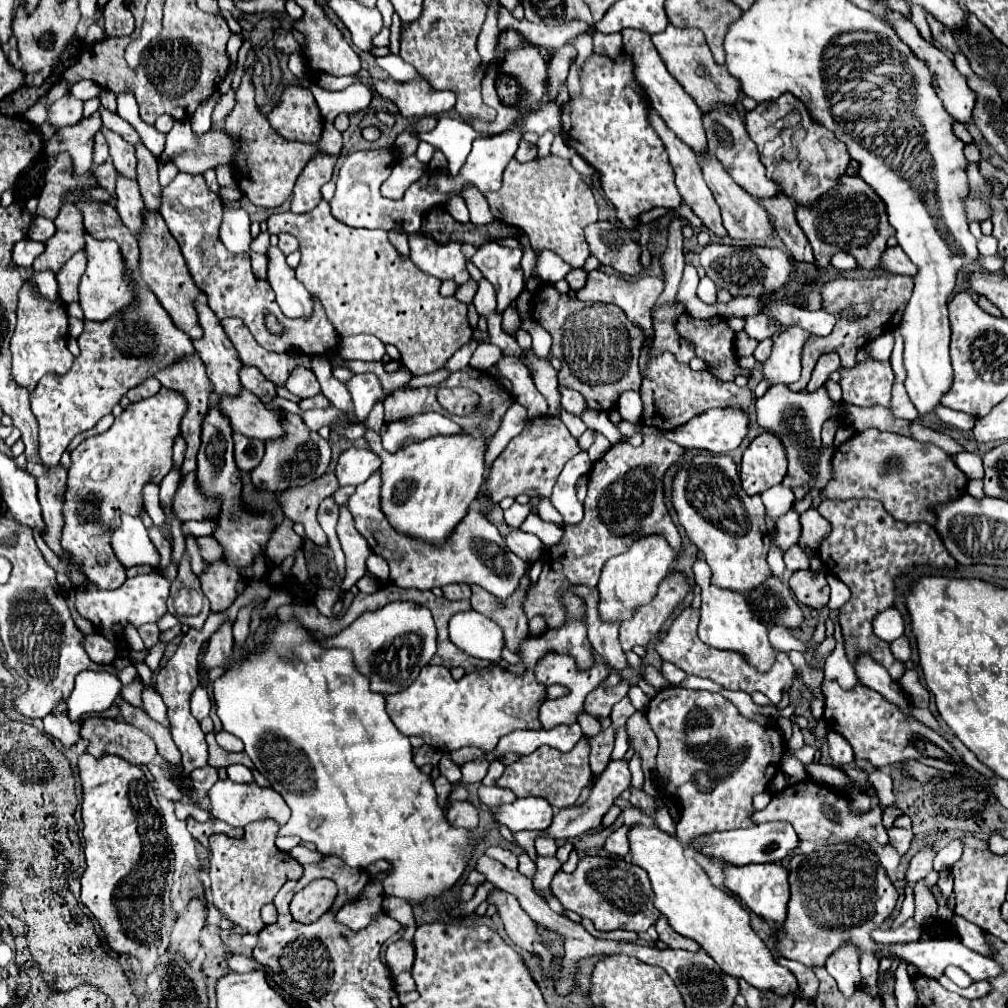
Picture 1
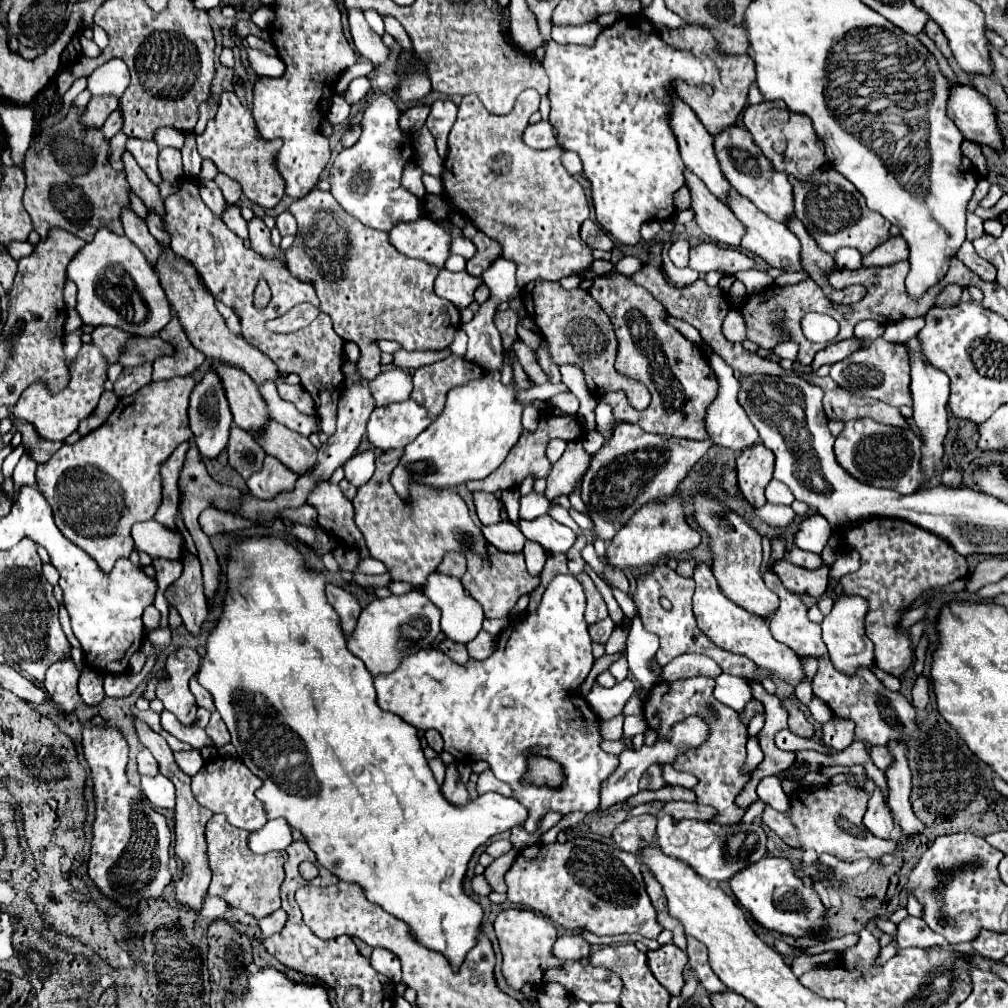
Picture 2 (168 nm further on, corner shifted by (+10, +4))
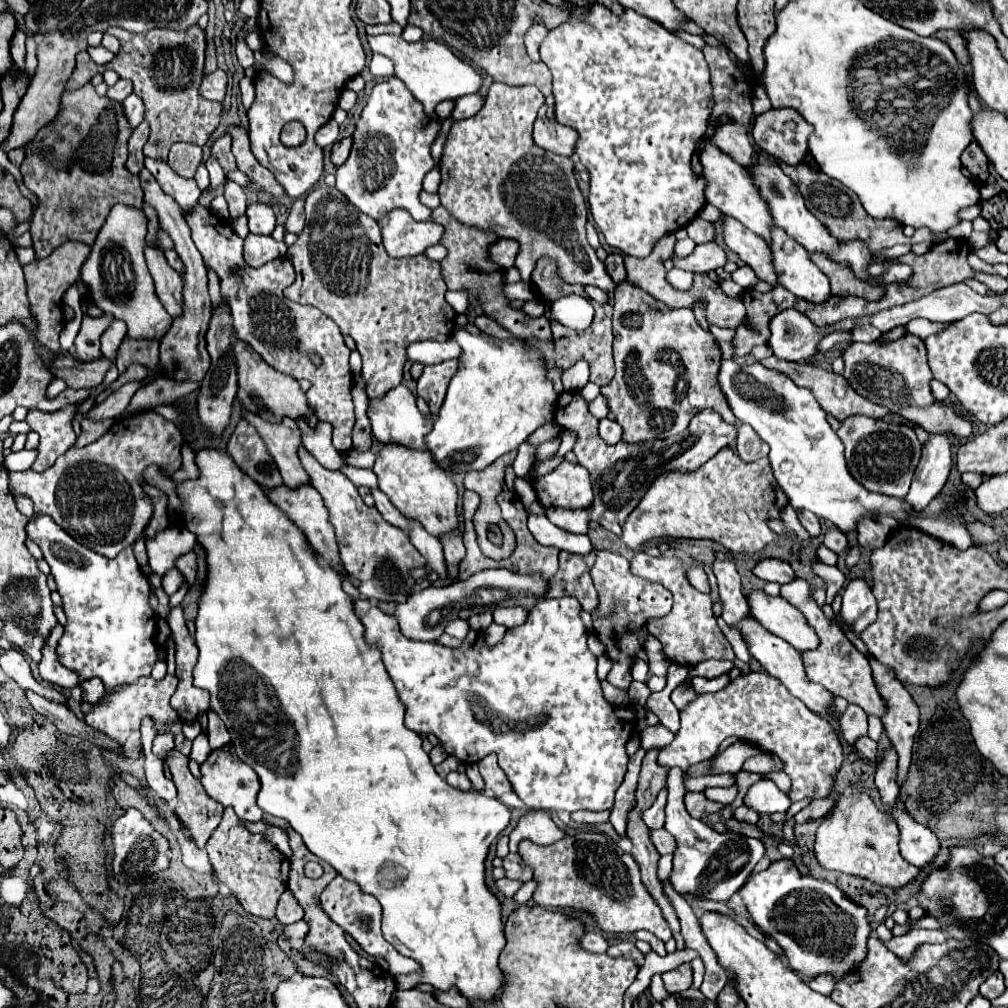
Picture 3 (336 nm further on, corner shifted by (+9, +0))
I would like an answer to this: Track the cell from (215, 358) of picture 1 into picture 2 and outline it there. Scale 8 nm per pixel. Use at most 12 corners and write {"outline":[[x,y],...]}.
{"outline":[[210,362],[234,424],[256,434],[270,416],[252,378]]}

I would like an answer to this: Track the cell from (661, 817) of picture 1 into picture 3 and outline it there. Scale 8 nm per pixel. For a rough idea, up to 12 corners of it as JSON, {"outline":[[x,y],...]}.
{"outline":[[669,770],[665,830],[677,838],[671,886],[727,902],[765,854],[689,816]]}

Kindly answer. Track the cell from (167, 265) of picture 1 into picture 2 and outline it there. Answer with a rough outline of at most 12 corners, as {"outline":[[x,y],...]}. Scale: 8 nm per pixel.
{"outline":[[162,246],[154,270],[188,340],[256,384],[278,368],[226,328],[188,260]]}

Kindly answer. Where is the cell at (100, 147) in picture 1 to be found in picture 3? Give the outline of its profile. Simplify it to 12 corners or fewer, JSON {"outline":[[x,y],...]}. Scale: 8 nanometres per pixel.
{"outline":[[137,94],[125,102],[125,114],[131,126],[143,122],[145,106]]}

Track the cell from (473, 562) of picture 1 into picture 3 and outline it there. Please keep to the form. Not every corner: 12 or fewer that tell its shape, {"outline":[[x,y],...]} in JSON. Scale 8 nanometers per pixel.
{"outline":[[383,446],[379,490],[433,536],[457,528],[457,486],[429,450]]}

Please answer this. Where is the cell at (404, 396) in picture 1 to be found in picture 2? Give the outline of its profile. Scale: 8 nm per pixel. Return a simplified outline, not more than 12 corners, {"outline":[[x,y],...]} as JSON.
{"outline":[[450,354],[416,370],[410,398],[432,416],[444,412],[452,386],[482,376],[480,366]]}

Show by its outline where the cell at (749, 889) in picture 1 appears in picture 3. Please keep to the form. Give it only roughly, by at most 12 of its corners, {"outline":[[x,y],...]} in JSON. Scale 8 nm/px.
{"outline":[[793,860],[739,890],[807,978],[857,982],[867,908]]}

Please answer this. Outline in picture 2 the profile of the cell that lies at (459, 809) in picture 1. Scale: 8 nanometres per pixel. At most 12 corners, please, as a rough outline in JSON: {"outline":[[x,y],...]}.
{"outline":[[456,764],[446,768],[442,794],[454,806],[468,804]]}

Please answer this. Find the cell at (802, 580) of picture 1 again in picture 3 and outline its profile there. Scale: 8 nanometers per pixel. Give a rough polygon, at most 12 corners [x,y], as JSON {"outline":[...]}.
{"outline":[[777,558],[757,562],[753,574],[765,582],[787,584],[791,566]]}

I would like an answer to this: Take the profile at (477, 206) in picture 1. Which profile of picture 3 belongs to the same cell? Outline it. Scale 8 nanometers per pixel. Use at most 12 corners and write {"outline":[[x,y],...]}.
{"outline":[[481,94],[455,100],[453,120],[463,120],[485,104]]}

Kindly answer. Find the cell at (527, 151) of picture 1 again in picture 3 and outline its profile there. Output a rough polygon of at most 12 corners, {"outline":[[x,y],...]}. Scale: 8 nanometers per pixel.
{"outline":[[537,118],[537,146],[573,156],[577,130]]}

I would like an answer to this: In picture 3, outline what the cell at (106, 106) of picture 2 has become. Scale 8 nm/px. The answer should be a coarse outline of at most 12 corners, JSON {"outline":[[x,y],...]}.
{"outline":[[119,78],[109,88],[107,96],[115,102],[123,102],[131,92],[133,84]]}

